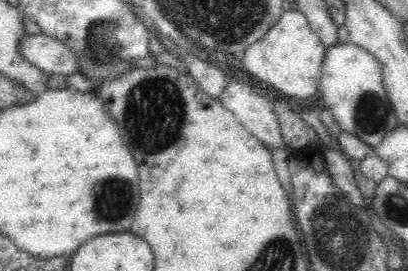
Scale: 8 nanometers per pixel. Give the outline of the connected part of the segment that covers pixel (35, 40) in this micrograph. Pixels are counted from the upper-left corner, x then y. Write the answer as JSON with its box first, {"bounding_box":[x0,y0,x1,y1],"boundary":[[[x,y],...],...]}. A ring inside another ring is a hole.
{"bounding_box":[16,33,77,75],"boundary":[[[41,33],[19,40],[16,51],[23,60],[47,75],[70,75],[77,68],[73,53],[63,43]]]}

